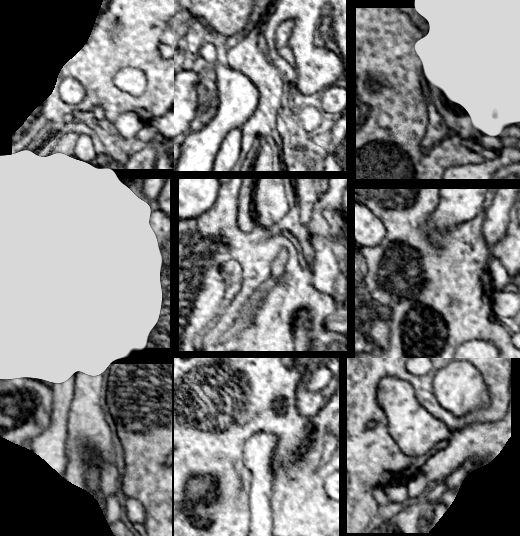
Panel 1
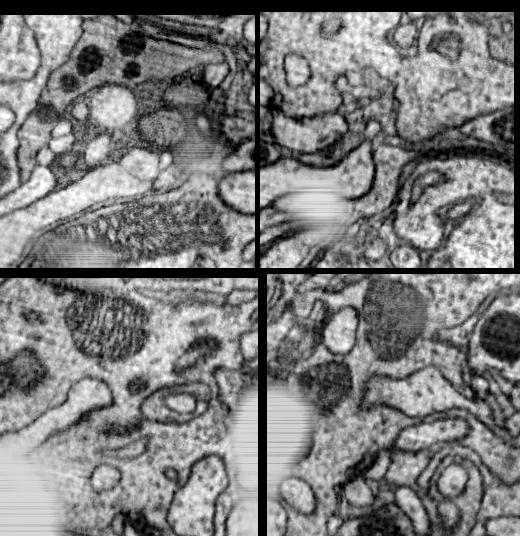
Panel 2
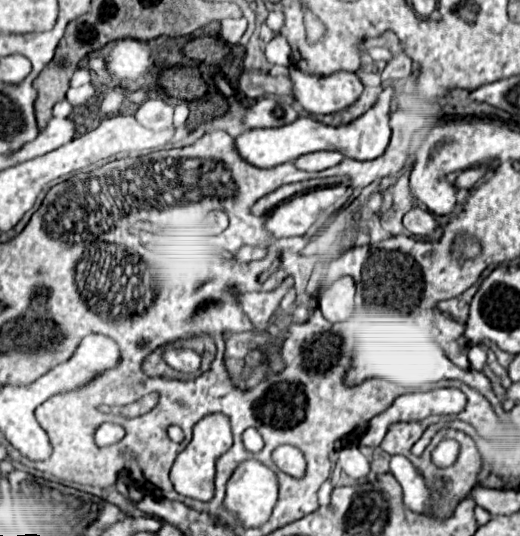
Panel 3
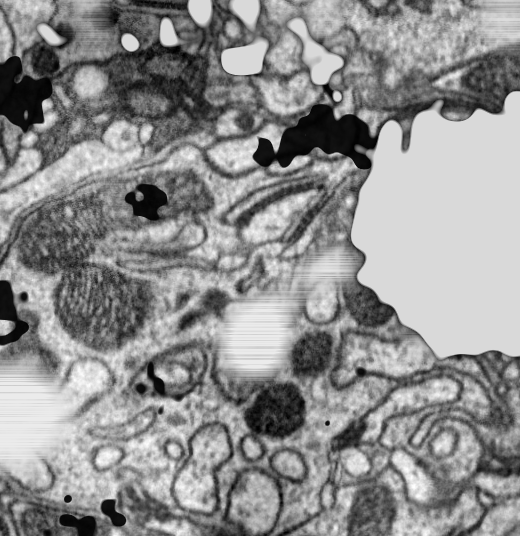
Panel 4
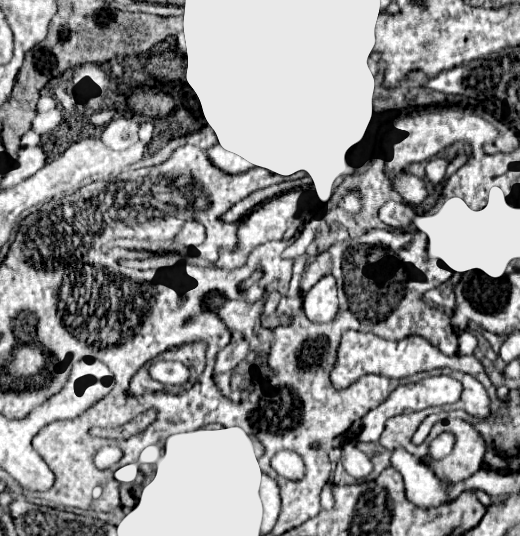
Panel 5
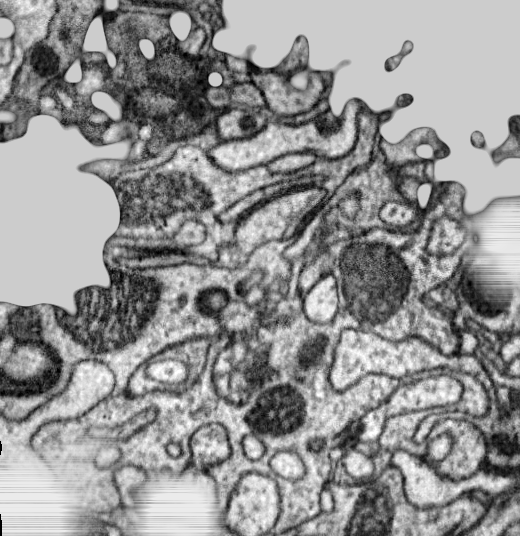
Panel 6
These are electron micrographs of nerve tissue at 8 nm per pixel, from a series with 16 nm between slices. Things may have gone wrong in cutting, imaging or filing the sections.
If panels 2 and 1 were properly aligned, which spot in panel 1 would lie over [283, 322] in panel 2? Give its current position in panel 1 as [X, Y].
[322, 252]

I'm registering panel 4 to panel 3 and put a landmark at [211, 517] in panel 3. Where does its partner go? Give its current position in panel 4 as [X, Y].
[217, 529]

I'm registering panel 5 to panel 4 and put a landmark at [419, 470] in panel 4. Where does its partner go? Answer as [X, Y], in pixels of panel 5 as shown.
[419, 470]

